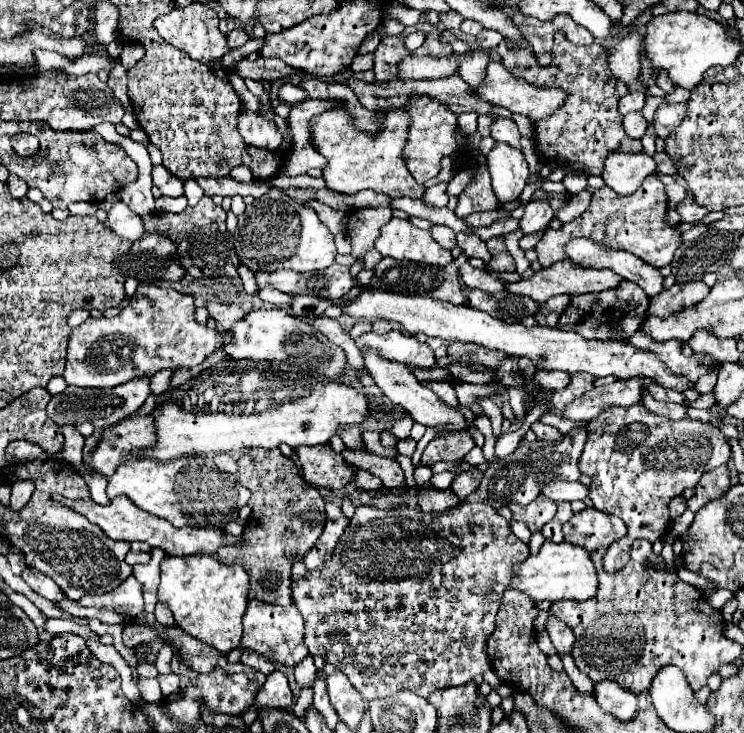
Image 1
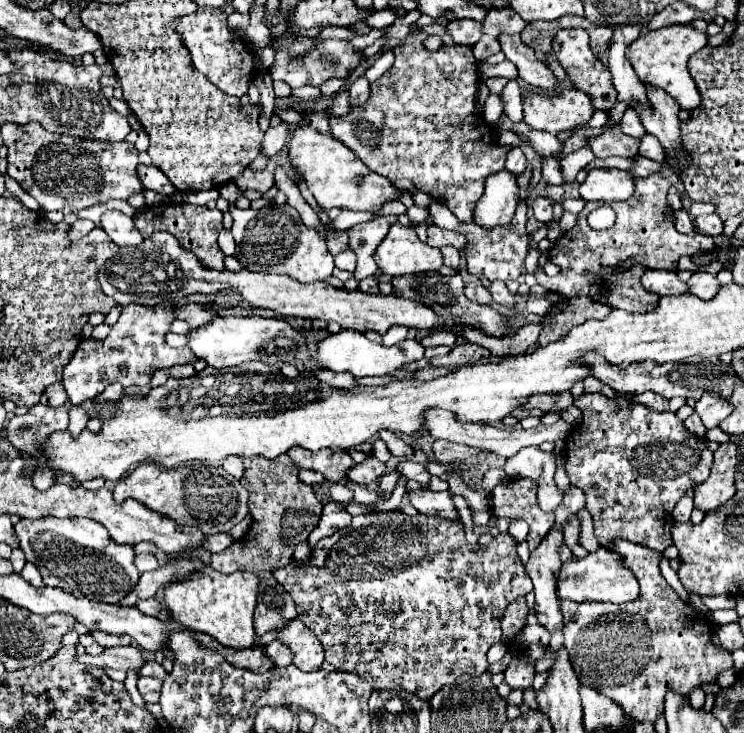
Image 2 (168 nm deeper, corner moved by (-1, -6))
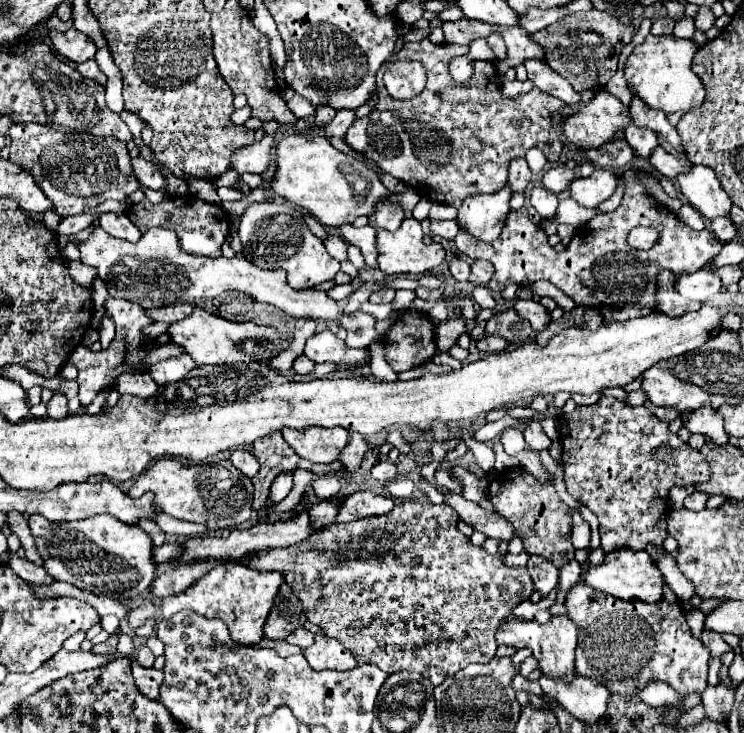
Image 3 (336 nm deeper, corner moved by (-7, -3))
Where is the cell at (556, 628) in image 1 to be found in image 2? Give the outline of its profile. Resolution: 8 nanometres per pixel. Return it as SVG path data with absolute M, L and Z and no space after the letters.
M553 528L539 544L539 548L531 552L529 562L525 564L527 574L531 576L531 582L533 582L537 618L549 632L563 630L559 598L555 596L555 568L559 568L561 564L557 546L561 542L563 542L563 534L557 528Z

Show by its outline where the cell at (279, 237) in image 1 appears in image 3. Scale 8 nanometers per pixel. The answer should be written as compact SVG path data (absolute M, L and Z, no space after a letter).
M283 199L273 203L253 203L245 209L239 223L239 237L243 241L243 255L261 269L285 269L289 285L301 289L335 279L339 261L333 259L319 237L315 237L303 221L303 209Z

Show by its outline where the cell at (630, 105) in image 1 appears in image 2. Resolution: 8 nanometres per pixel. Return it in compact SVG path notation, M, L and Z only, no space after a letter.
M631 108L625 110L625 114L623 114L621 122L619 122L619 128L621 128L623 134L633 136L633 138L643 138L643 134L645 134L645 128L643 128L643 124L639 120L639 114L635 110L631 110Z

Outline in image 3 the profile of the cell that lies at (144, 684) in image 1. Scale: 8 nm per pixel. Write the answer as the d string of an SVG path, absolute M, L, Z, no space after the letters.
M137 661L131 663L131 669L133 669L135 685L139 687L139 691L149 699L157 699L163 683L163 673L159 669L145 669Z

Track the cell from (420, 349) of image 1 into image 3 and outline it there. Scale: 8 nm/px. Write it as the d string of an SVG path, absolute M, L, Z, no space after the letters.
M331 331L315 333L307 339L305 351L311 361L315 363L337 363L337 365L365 365L369 363L369 349L355 349L347 347L343 339L333 335Z

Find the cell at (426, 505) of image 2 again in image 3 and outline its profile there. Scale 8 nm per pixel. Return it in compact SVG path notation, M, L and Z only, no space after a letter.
M447 493L445 495L445 505L449 505L451 509L455 509L461 521L465 521L467 525L471 525L475 531L485 533L487 537L493 537L497 541L501 541L501 539L509 541L515 535L513 527L509 525L509 521L505 521L503 515L485 511L477 503L467 501L463 495Z

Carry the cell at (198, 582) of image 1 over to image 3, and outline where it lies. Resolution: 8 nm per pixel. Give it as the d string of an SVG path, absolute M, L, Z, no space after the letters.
M241 563L221 565L221 567L211 569L199 581L195 581L189 589L177 595L165 597L161 601L161 615L167 619L183 609L189 609L189 611L201 613L207 619L217 617L217 619L223 619L233 641L241 645L257 645L263 639L263 625L281 583L283 583L283 577L277 571L265 573L265 571L245 567Z

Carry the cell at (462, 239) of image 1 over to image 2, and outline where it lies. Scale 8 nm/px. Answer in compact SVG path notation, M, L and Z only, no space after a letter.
M431 224L427 228L427 244L437 246L437 248L453 246L457 250L463 250L465 248L465 238L459 232L449 232L449 230L443 230L443 228L437 228L435 224Z

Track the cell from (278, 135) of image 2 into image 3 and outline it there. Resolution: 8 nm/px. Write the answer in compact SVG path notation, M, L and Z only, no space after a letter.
M265 135L261 141L255 141L233 155L233 169L237 173L263 173L271 163L271 149L273 135Z

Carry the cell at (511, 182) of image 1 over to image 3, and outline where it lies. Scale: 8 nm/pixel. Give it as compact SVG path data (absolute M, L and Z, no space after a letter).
M505 185L501 191L491 195L467 197L467 201L459 209L457 221L477 239L493 241L499 237L501 229L505 227L507 215L511 211L509 207L511 195L513 191L509 189L509 185Z

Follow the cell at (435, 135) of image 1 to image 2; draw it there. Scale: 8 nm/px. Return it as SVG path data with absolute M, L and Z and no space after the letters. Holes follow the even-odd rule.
M431 24L423 28L421 34L409 34L401 46L393 48L395 64L385 72L377 86L393 88L393 92L377 92L377 102L365 104L359 110L353 110L341 118L331 118L331 134L343 142L363 164L367 164L373 172L389 178L411 180L421 192L427 192L435 200L445 202L445 206L463 222L471 222L473 208L483 194L485 180L489 174L503 170L505 156L513 146L501 146L497 142L495 126L489 128L481 112L475 108L475 92L481 84L479 62L473 58L469 46L451 44L451 36L445 32L441 24ZM429 34L437 34L443 40L443 46L437 52L431 52L423 46Z

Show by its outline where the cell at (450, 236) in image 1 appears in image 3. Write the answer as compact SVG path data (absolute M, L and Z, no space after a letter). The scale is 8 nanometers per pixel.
M455 257L451 263L449 263L449 271L451 271L451 275L455 277L455 279L459 279L459 281L465 281L465 279L469 279L469 263L465 261L465 259L461 259L461 257Z

